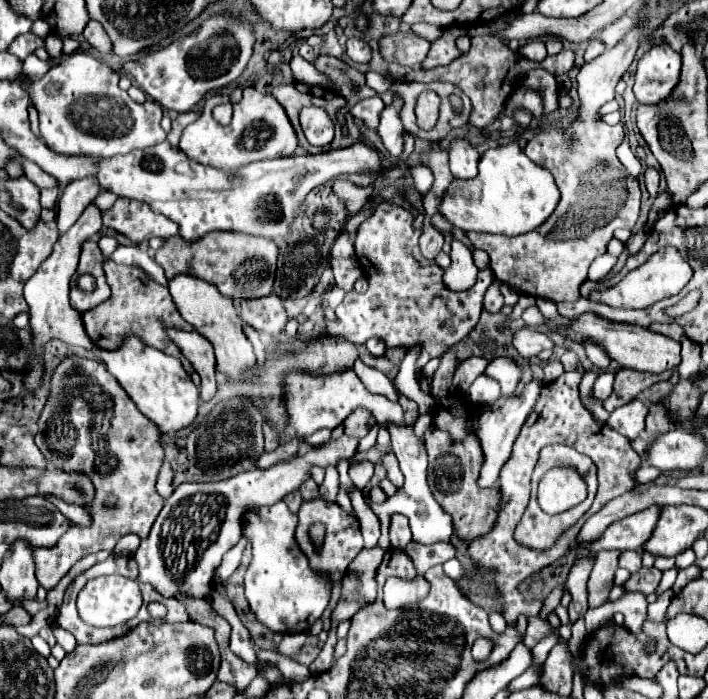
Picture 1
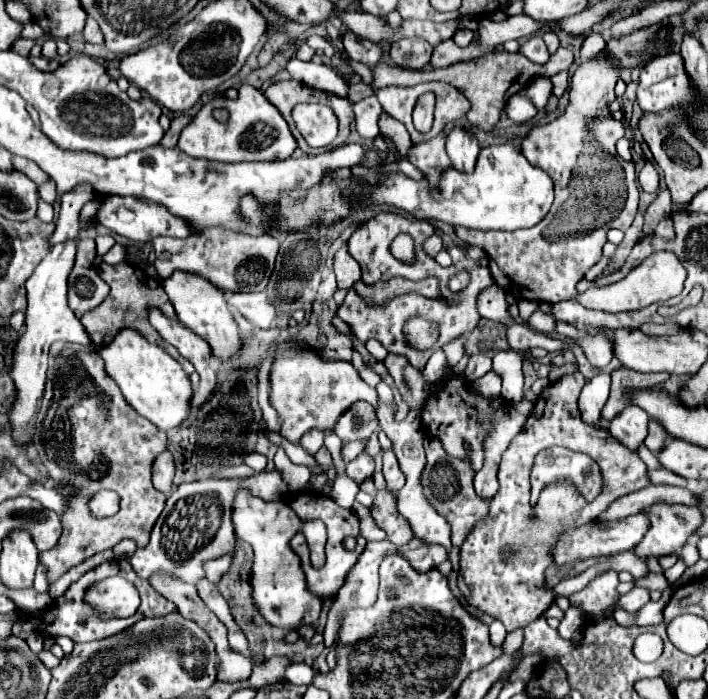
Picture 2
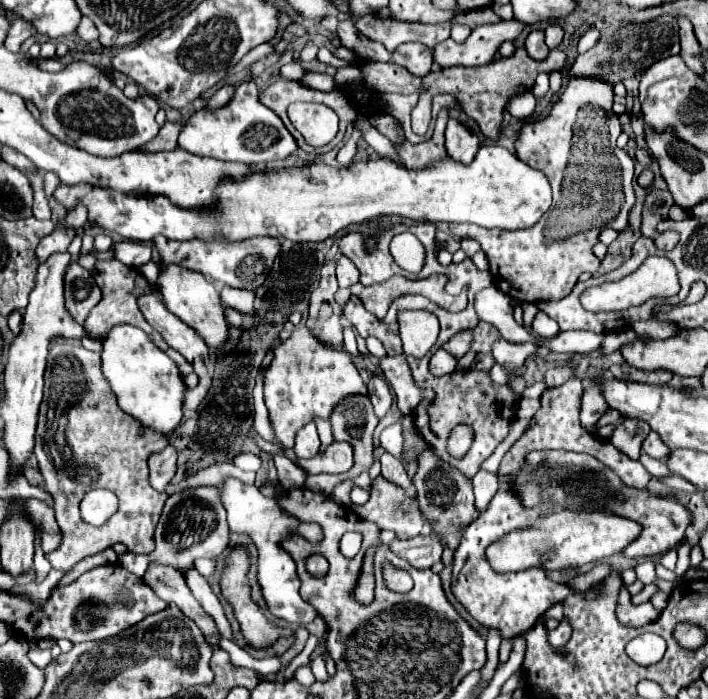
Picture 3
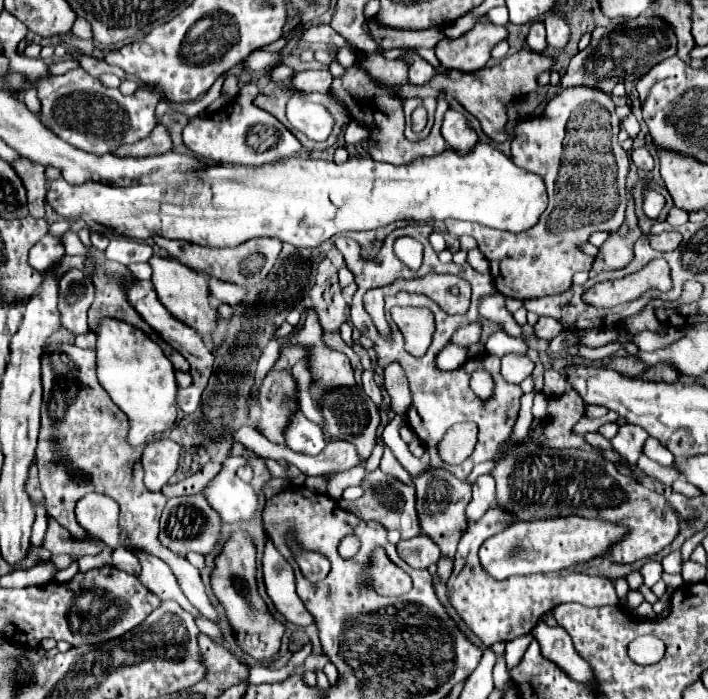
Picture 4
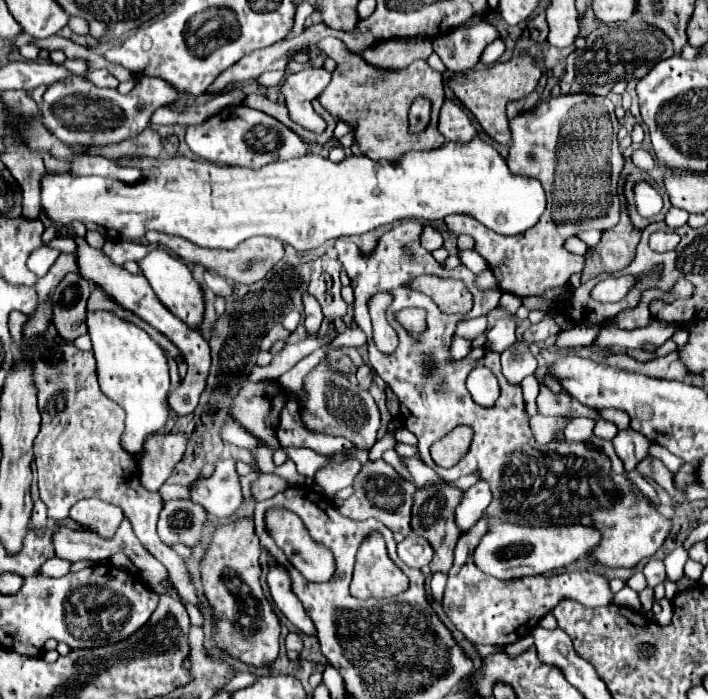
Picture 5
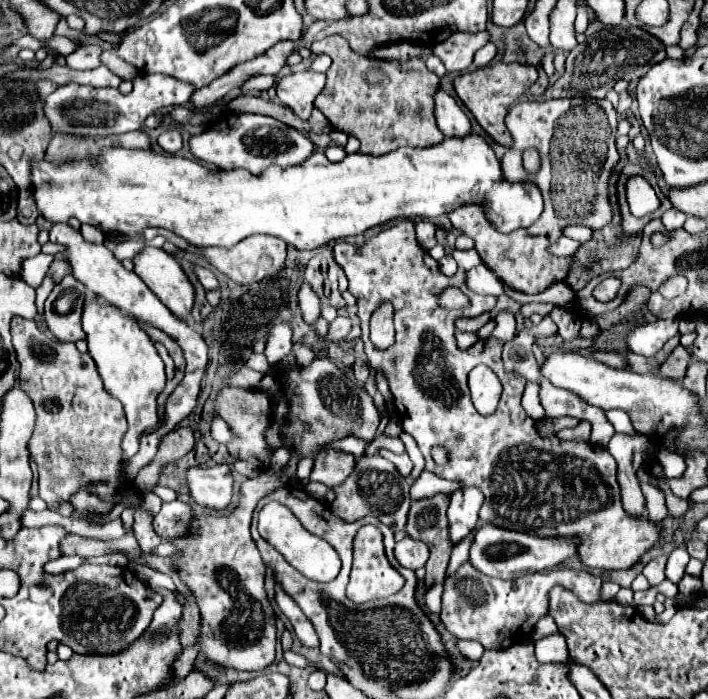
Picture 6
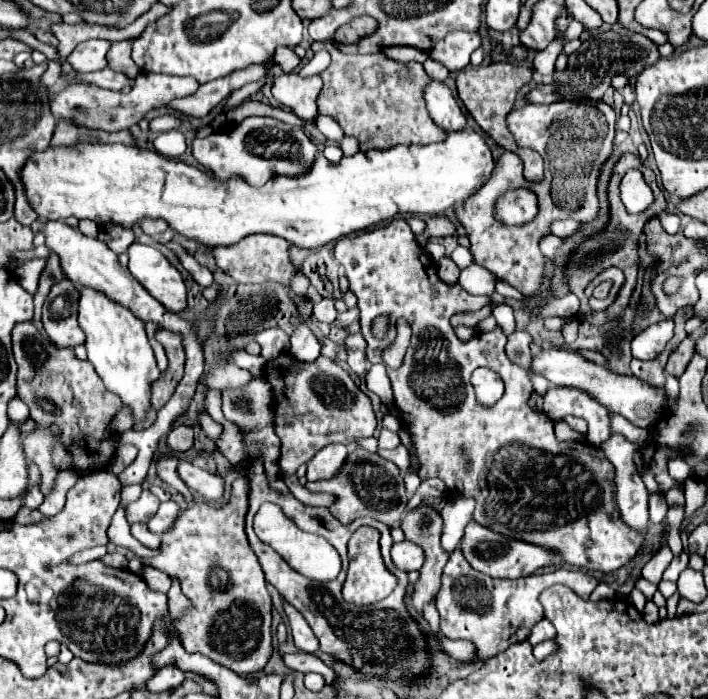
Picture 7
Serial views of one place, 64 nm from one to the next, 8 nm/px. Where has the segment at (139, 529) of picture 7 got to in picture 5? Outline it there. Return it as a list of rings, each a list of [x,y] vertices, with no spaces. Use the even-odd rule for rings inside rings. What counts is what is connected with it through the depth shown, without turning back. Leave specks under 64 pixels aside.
[[[12,312],[10,314],[10,322],[8,322],[8,326],[10,326],[10,334],[12,334],[12,338],[16,338],[18,342],[20,342],[20,338],[22,338],[22,324],[24,324],[24,320],[26,320],[26,316],[22,314],[22,312]],[[58,340],[44,352],[34,348],[32,358],[38,408],[42,414],[42,428],[34,440],[34,460],[38,466],[40,500],[48,506],[48,518],[68,520],[70,508],[78,500],[92,496],[120,506],[140,544],[168,568],[178,594],[192,606],[200,608],[202,600],[196,594],[186,562],[172,548],[166,544],[162,546],[162,540],[156,534],[156,522],[164,500],[158,492],[148,492],[140,484],[136,454],[126,452],[120,444],[120,436],[124,432],[124,410],[100,392],[92,352],[78,350],[72,342]]]

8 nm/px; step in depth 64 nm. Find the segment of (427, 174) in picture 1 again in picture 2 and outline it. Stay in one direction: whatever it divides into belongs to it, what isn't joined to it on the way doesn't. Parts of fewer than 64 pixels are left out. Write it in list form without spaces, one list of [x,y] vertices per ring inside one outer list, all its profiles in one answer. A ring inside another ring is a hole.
[[[398,160],[398,170],[402,170],[402,174],[406,174],[408,178],[412,178],[412,180],[424,180],[426,176],[414,166],[414,164],[410,164],[408,160]]]

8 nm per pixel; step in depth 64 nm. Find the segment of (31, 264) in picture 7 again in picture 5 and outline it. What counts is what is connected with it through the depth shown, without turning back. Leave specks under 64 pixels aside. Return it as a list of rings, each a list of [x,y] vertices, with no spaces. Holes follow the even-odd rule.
[[[42,244],[40,248],[36,248],[36,252],[32,252],[32,256],[28,258],[28,268],[38,276],[46,276],[46,272],[50,270],[50,266],[56,262],[56,258],[60,256],[60,250],[50,248],[48,244]]]

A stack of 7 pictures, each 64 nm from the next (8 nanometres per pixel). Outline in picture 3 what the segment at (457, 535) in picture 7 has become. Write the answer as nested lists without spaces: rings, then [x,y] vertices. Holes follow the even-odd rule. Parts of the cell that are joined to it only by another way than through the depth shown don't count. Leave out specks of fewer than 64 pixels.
[[[480,470],[480,472],[472,478],[472,484],[474,484],[476,508],[482,512],[484,508],[488,508],[492,496],[498,492],[498,478],[496,478],[494,472]]]

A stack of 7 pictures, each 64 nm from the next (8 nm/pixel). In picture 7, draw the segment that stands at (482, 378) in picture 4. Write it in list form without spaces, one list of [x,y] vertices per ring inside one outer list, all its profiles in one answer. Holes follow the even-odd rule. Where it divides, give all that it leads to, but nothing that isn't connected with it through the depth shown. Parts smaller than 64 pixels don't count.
[[[476,368],[472,372],[472,378],[470,378],[472,386],[474,386],[474,392],[476,392],[476,400],[480,406],[484,408],[490,408],[494,406],[500,398],[502,398],[502,392],[504,392],[504,382],[502,378],[492,372],[490,368]]]

